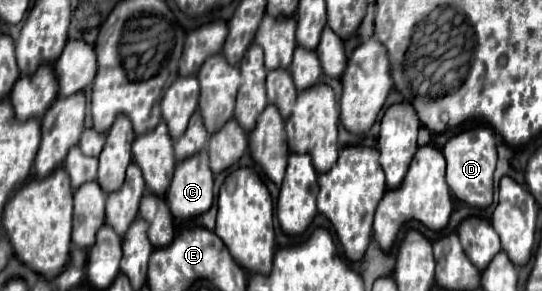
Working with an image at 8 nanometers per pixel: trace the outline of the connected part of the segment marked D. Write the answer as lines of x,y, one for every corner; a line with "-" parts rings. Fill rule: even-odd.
481,125
449,137
443,155
447,159
447,185
451,193
473,207
489,207
493,203
493,173
497,163
493,129

